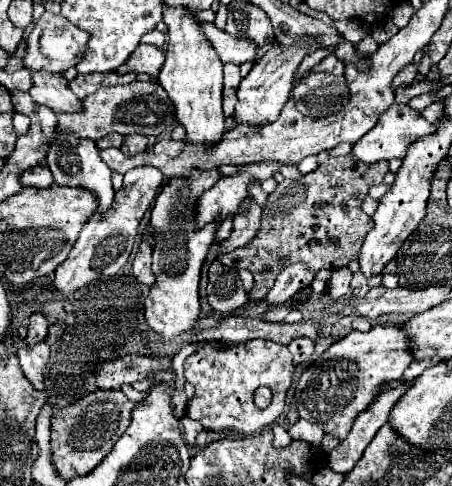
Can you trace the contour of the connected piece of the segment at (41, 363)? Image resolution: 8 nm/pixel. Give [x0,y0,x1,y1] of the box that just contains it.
[18,342,50,390]

